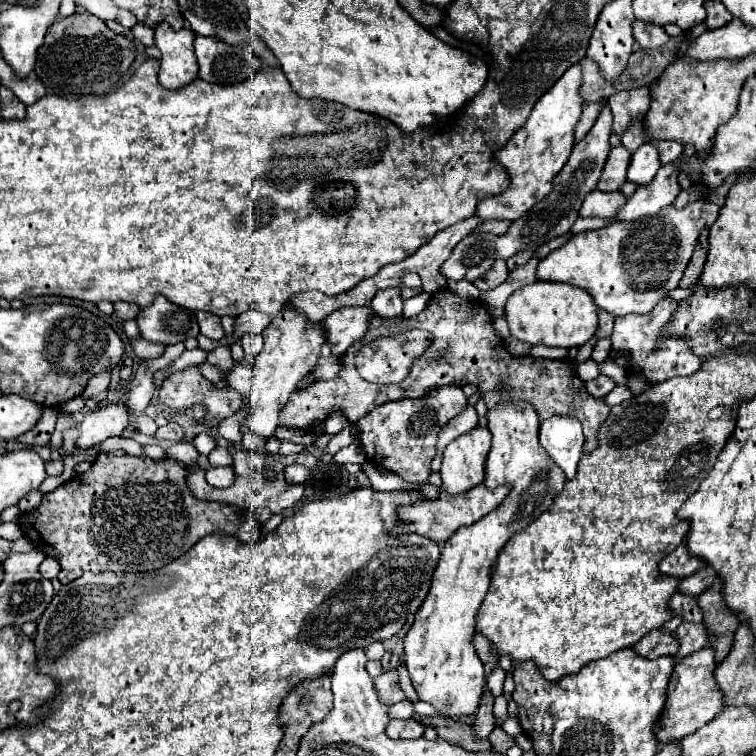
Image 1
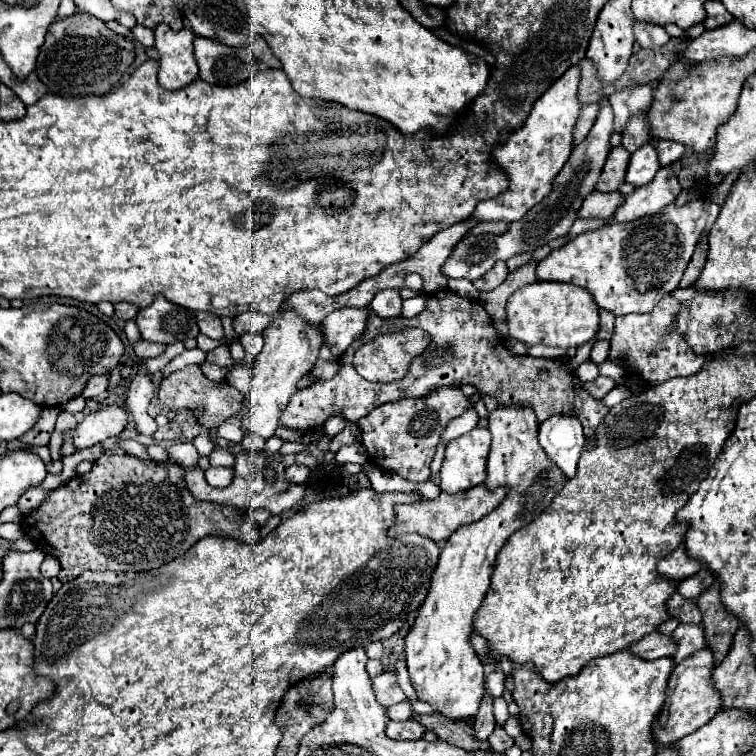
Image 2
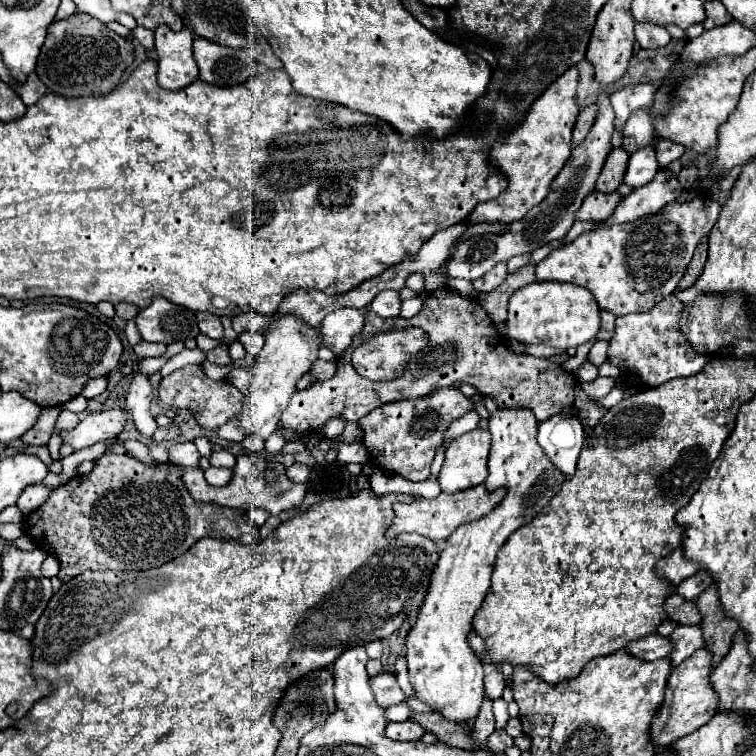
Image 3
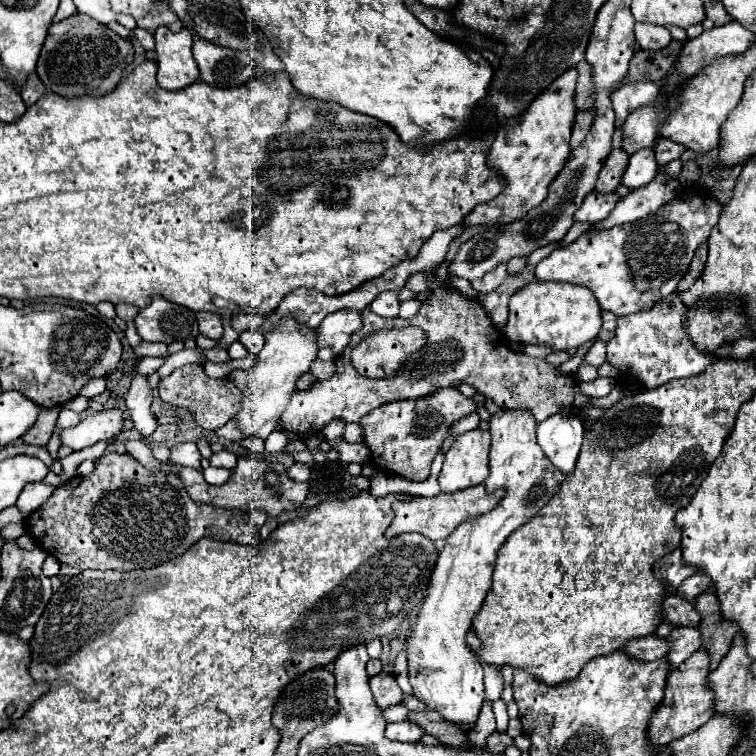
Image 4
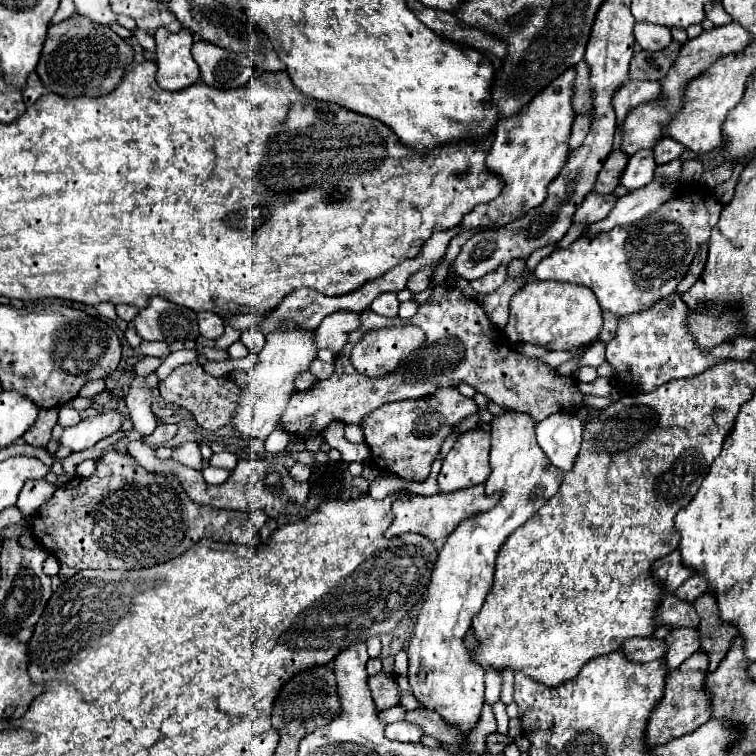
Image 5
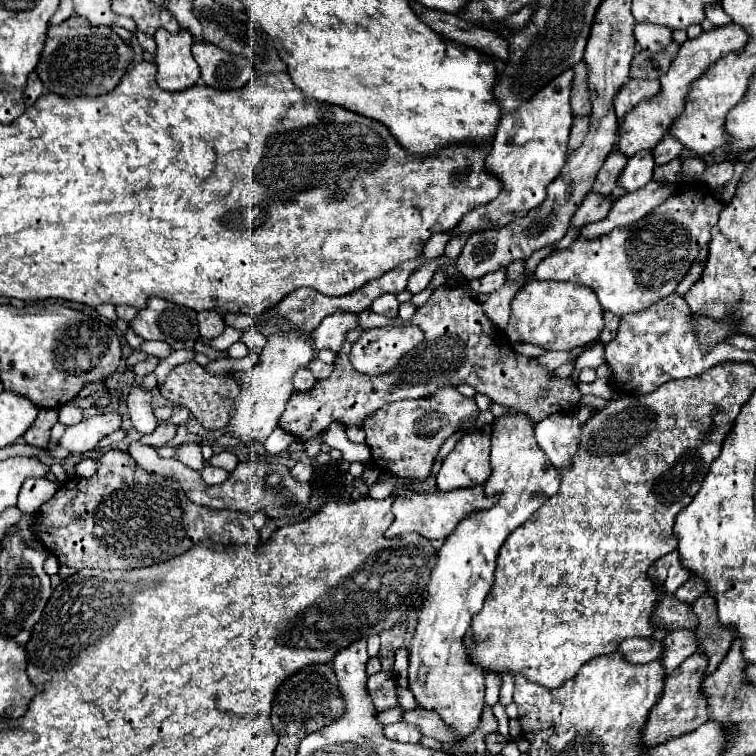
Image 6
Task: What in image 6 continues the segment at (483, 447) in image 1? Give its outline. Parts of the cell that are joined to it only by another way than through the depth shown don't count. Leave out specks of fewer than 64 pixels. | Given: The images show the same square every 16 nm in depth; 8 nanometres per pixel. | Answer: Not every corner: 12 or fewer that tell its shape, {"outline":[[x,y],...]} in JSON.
{"outline":[[464,434],[444,458],[438,488],[470,488],[490,474],[490,434]]}

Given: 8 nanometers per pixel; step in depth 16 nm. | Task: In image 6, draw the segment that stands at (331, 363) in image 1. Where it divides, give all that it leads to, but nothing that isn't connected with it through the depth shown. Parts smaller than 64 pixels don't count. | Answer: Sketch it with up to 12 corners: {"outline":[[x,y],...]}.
{"outline":[[314,358],[308,370],[316,378],[326,378],[332,372],[332,364],[324,364]]}

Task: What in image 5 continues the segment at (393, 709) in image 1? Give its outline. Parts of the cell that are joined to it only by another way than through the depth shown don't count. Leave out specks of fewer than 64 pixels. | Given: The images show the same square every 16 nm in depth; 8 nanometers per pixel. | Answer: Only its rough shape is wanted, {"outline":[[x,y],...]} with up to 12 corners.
{"outline":[[392,706],[382,712],[386,724],[404,720],[406,708]]}

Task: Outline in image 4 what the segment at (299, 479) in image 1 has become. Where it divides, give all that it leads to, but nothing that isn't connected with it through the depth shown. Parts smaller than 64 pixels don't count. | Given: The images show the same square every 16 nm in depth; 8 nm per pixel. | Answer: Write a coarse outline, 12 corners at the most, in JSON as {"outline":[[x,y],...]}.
{"outline":[[296,462],[288,468],[288,476],[296,482],[310,478],[310,468]]}

